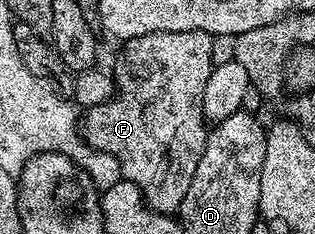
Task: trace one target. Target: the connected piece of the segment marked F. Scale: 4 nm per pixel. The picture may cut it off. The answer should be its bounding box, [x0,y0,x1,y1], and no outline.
[80,30,214,213]

